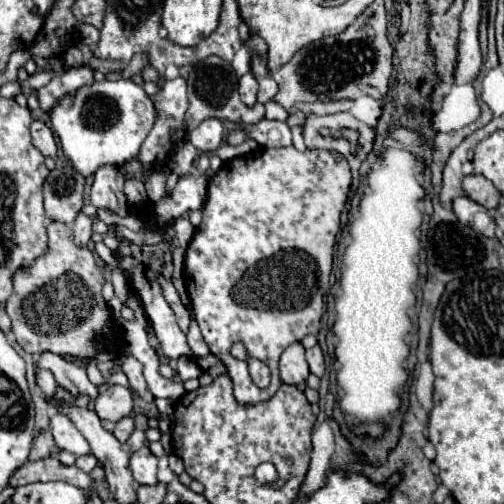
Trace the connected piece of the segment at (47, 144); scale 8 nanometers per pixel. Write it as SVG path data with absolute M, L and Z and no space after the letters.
M34 121L30 125L30 135L32 135L32 143L34 147L44 155L44 157L56 157L56 139L52 129L42 123L42 121Z

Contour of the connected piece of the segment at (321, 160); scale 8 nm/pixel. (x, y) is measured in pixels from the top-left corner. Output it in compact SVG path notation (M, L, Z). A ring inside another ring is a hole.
M262 147L254 153L234 157L222 163L220 171L210 179L208 199L202 207L204 219L200 227L196 227L186 249L182 277L204 341L210 351L226 363L238 403L260 403L270 399L282 383L278 375L282 351L290 343L302 341L308 333L318 333L324 293L328 291L328 277L332 271L334 243L340 231L340 215L348 201L346 195L350 183L352 173L342 155L336 155L336 151L298 151L296 147ZM238 341L246 347L248 357L256 357L270 367L272 381L268 389L258 389L250 379L246 361L230 355L232 345Z

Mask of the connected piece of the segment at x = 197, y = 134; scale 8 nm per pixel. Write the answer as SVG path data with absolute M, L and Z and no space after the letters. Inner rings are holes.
M216 117L202 121L196 129L190 131L188 141L198 151L216 151L224 139L224 123Z

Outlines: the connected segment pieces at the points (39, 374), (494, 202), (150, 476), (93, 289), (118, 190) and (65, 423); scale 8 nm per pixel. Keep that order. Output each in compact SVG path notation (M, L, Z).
M38 369L36 371L36 385L42 389L42 393L44 393L46 399L52 399L56 395L56 391L58 391L54 373L46 371L46 369Z
M468 175L468 177L464 177L464 185L462 187L464 187L466 195L472 201L480 203L488 211L494 211L498 207L498 203L500 203L500 191L494 187L492 181L488 181L482 175Z
M142 447L130 455L130 471L140 485L156 485L158 483L158 457L150 453L148 447Z
M52 221L48 227L48 241L50 249L48 255L36 259L36 263L24 271L14 275L14 293L6 303L8 317L12 319L12 333L16 335L18 345L26 353L56 353L56 355L72 355L76 359L94 359L100 351L116 351L122 345L122 337L118 335L118 327L112 319L110 307L102 297L104 275L102 269L96 265L96 259L88 247L74 245L74 235L70 225Z
M104 165L96 171L92 189L90 189L90 203L96 209L110 209L118 217L130 215L130 205L122 191L124 175L114 165Z
M56 413L52 419L52 435L54 435L54 441L60 449L64 451L70 451L74 455L88 455L90 453L90 445L88 441L84 439L84 435L74 427L74 423L62 415L62 413Z

